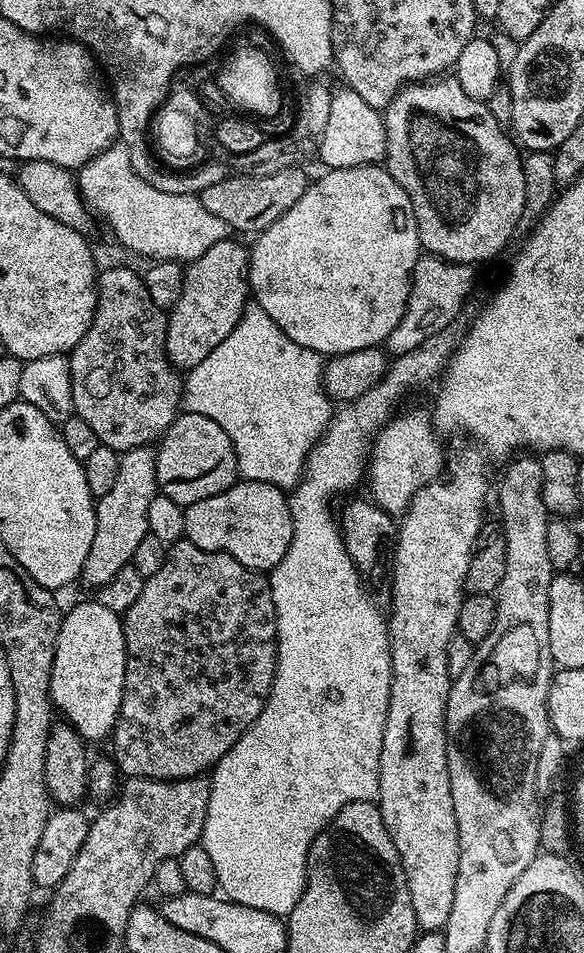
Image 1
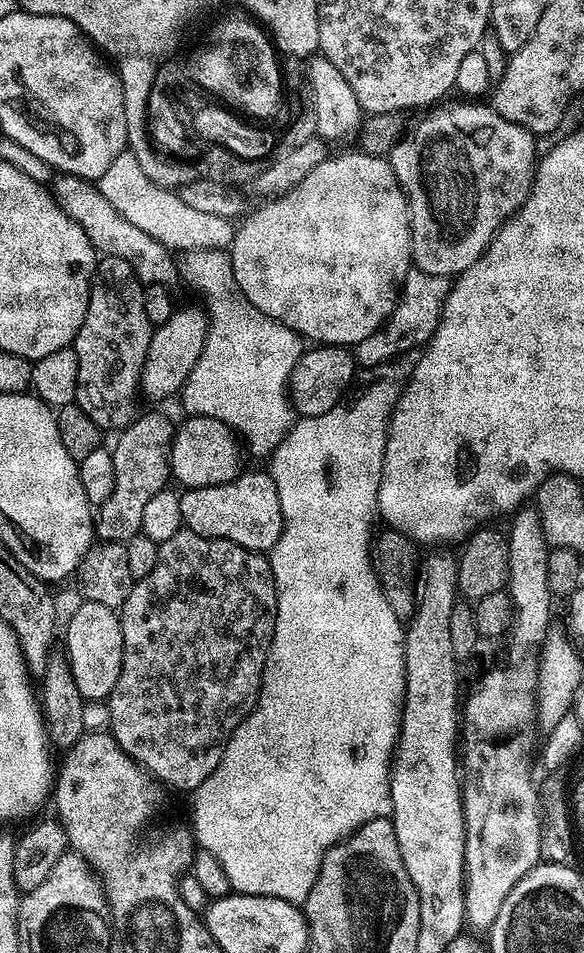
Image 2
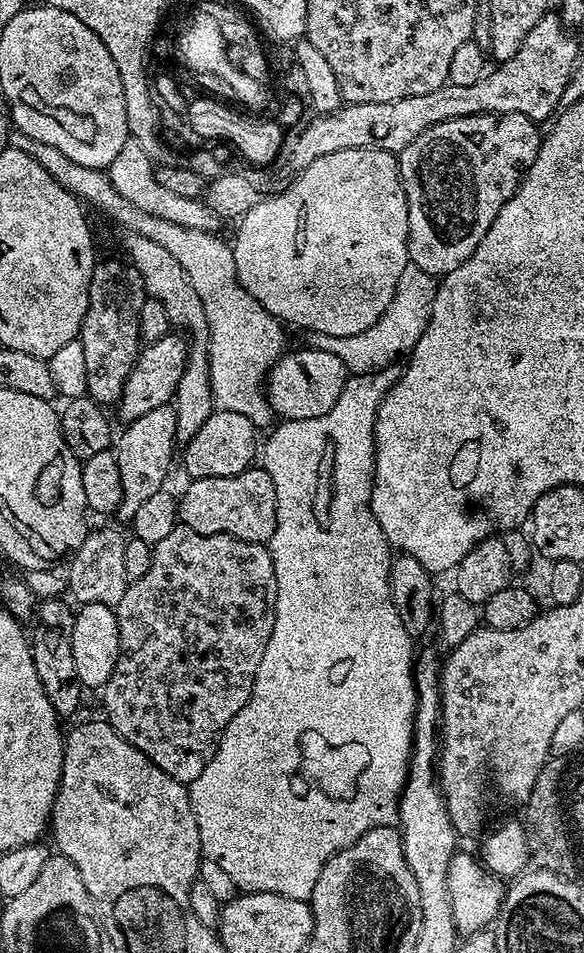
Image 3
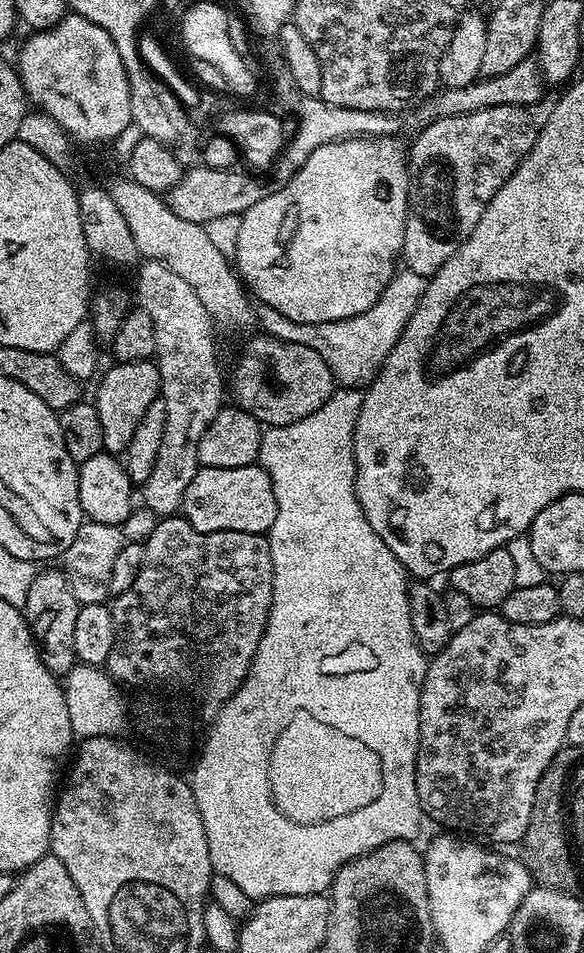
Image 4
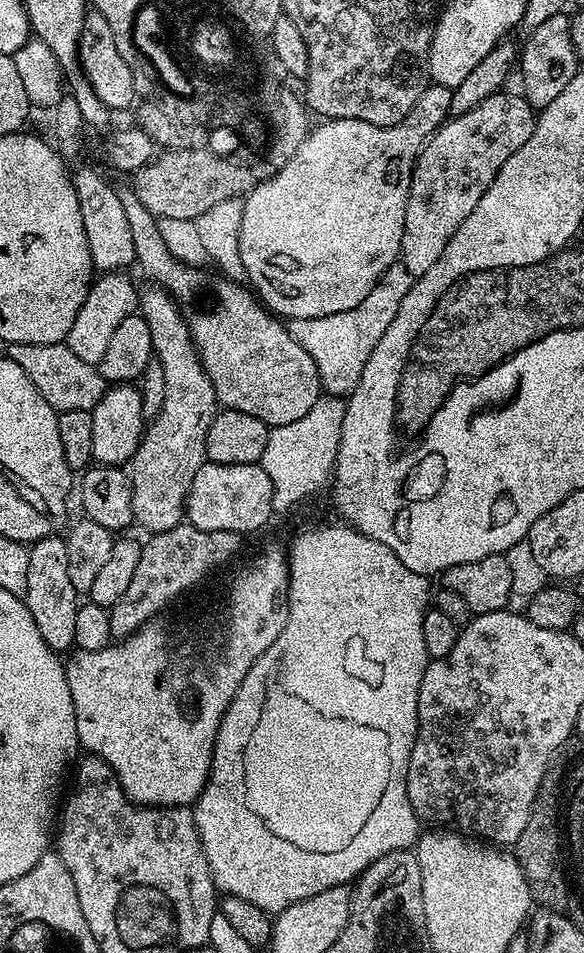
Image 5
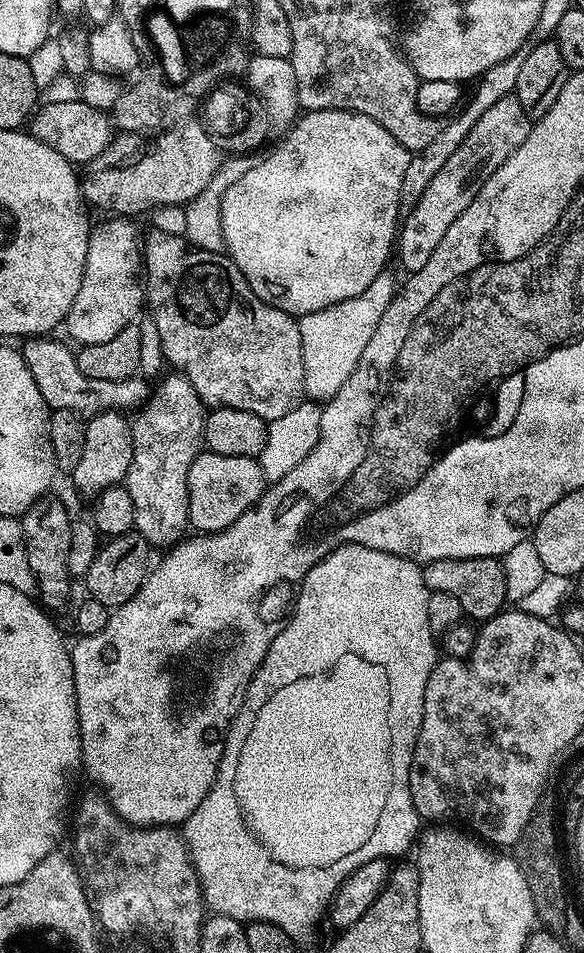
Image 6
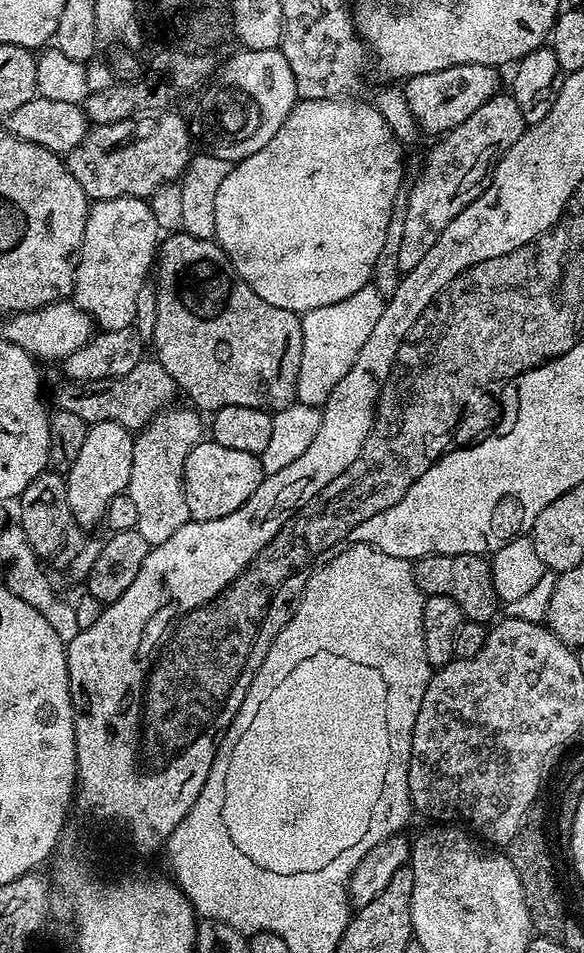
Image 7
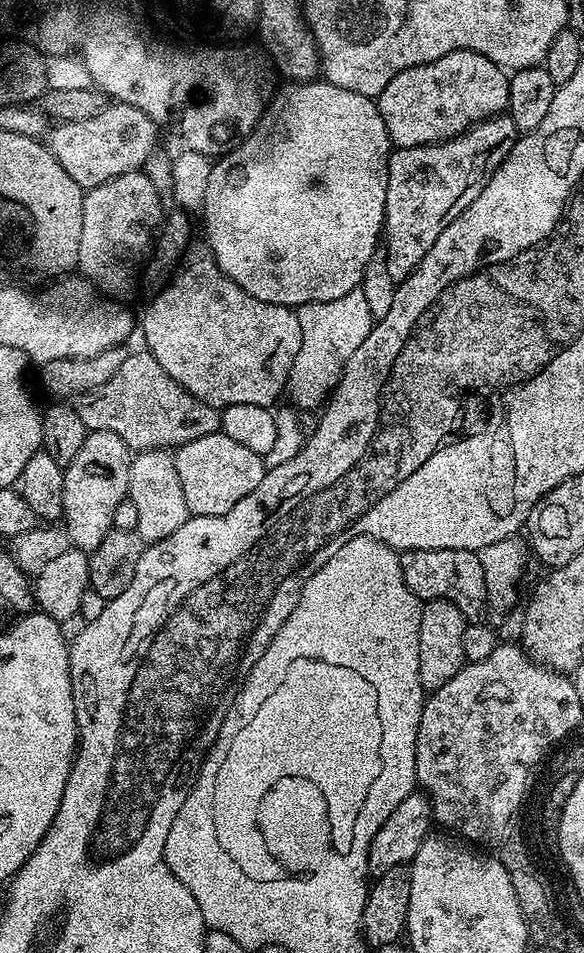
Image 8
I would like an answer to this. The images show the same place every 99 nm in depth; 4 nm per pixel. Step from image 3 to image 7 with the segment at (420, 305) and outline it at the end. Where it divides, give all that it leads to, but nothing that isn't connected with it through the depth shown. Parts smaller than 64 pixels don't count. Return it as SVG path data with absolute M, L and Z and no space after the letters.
M370 282L358 290L358 294L350 294L350 298L342 298L342 302L334 302L331 306L318 306L318 310L310 310L300 316L302 326L302 362L298 370L296 383L296 400L311 408L320 408L334 394L334 386L346 378L350 366L358 358L358 350L366 346L366 338L370 338L374 326L378 326L378 318L382 318L382 310L386 303L385 296Z

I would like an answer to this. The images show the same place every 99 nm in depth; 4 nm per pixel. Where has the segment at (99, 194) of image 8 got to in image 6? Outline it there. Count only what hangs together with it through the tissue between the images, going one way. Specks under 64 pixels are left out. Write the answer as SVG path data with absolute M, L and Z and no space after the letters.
M114 218L114 221L102 228L93 227L88 237L86 250L86 270L82 274L82 286L78 286L78 294L74 297L74 306L70 306L66 329L67 339L77 340L77 345L101 344L114 338L118 330L126 330L126 326L137 323L146 304L146 293L142 283L142 240L136 237L136 228L131 219Z

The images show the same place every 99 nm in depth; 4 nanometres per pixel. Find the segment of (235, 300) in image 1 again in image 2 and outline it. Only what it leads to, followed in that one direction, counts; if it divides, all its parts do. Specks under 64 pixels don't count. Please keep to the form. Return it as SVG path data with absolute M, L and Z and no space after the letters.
M177 307L170 314L167 322L159 325L153 331L141 380L146 396L150 395L156 400L164 400L167 396L175 397L183 388L186 378L190 374L190 370L194 370L194 366L202 354L202 346L208 338L210 316L203 307L200 308Z

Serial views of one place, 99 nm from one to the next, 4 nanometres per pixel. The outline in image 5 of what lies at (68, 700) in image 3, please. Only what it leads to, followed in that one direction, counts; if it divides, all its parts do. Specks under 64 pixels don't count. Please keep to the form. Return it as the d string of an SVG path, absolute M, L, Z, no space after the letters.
M53 534L35 540L28 548L28 573L22 599L46 646L50 646L57 654L64 654L64 651L67 653L74 645L74 614L78 594L70 582L70 574L66 574L66 565L69 563L70 557L66 554L66 539L63 535Z

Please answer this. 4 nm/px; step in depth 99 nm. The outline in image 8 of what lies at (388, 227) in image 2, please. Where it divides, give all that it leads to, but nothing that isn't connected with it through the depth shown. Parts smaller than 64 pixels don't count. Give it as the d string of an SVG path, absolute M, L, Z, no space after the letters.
M323 78L288 82L283 86L284 89L280 88L271 97L259 124L253 128L252 133L243 137L235 147L223 153L212 165L202 209L204 232L208 235L206 244L212 249L220 269L231 280L238 282L238 286L242 286L246 294L254 294L254 298L262 302L289 306L310 302L330 302L334 298L342 298L342 294L350 294L360 286L362 274L366 270L366 262L370 262L370 258L378 251L384 231L388 154L393 151L394 145L388 139L387 124L383 121L382 114L377 108L377 101L373 97L354 94L354 90L342 90L342 86L331 84Z

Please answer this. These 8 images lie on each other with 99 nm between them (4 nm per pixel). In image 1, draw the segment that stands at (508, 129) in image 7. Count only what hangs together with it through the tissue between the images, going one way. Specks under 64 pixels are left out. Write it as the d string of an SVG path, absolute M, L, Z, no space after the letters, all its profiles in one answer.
M433 78L427 82L407 84L407 86L401 88L400 93L394 97L387 108L383 109L382 115L384 125L386 126L386 142L388 143L386 167L388 173L398 182L398 186L402 186L410 198L412 209L416 215L416 225L420 231L421 249L425 253L433 256L441 256L444 260L449 260L455 264L479 266L483 260L494 259L507 246L508 239L513 239L516 236L515 226L518 224L518 218L522 215L523 207L526 206L526 183L523 178L523 159L517 141L496 121L494 115L490 114L487 103L467 96L462 90L460 83L454 78Z

